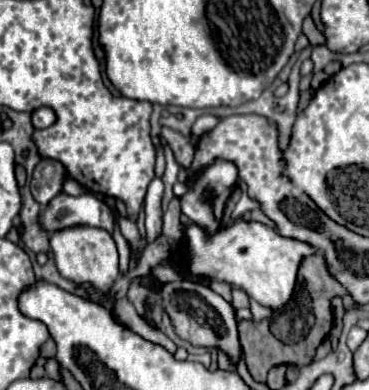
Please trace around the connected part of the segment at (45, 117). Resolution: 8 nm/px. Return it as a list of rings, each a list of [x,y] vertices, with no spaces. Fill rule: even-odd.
[[[37,108],[31,114],[31,122],[35,128],[47,128],[55,122],[55,112],[51,108]]]

